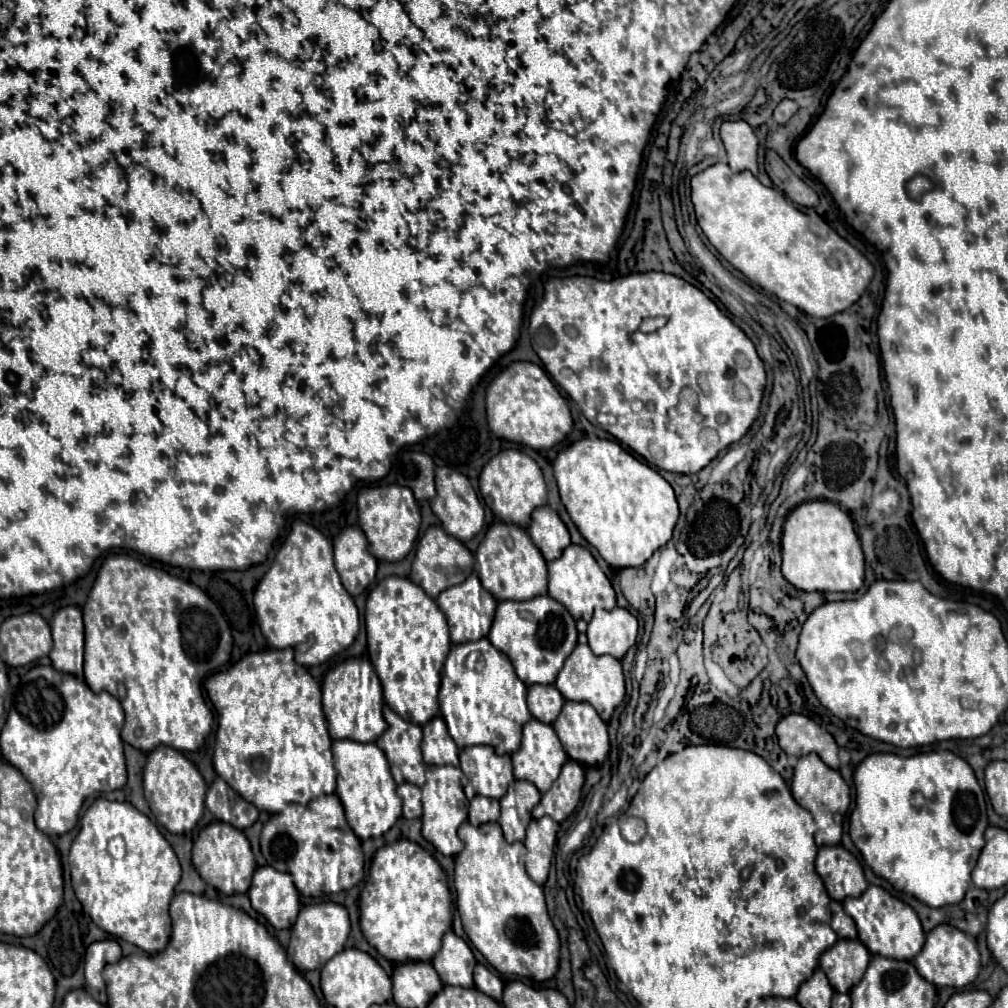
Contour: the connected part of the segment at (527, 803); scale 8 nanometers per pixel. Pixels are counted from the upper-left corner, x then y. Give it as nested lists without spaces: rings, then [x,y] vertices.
[[[515,781],[501,799],[499,825],[507,843],[525,841],[525,831],[531,821],[531,811],[539,803],[541,793],[529,781]]]

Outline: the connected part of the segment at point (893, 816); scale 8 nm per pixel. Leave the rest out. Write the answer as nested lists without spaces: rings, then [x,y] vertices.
[[[951,751],[899,757],[873,753],[855,769],[855,809],[849,819],[849,835],[865,863],[877,877],[889,881],[897,891],[913,895],[927,907],[955,905],[965,897],[977,853],[985,845],[983,833],[989,827],[985,795],[969,763]]]

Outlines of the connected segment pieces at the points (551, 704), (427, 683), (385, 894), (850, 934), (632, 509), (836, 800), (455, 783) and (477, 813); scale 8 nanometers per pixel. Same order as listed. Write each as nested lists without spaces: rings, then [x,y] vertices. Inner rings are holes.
[[[531,685],[529,687],[529,697],[527,697],[529,711],[541,723],[551,725],[557,719],[557,715],[561,713],[563,703],[565,703],[565,699],[557,691],[555,685]]]
[[[387,577],[375,585],[375,589],[367,597],[365,605],[365,629],[367,629],[367,649],[369,661],[377,671],[377,677],[383,687],[385,703],[405,721],[413,721],[415,725],[425,725],[439,713],[437,693],[441,687],[441,669],[445,657],[451,649],[449,627],[445,615],[437,609],[437,603],[423,591],[413,585],[413,581],[405,577]]]
[[[399,839],[391,845],[381,847],[369,869],[369,877],[359,897],[361,909],[361,931],[371,947],[379,951],[385,959],[393,963],[405,961],[431,961],[437,949],[441,949],[443,935],[451,929],[451,891],[447,885],[447,875],[441,865],[417,843]]]
[[[831,901],[829,927],[837,933],[839,939],[855,939],[857,937],[857,929],[853,925],[853,919],[843,911],[843,905],[839,901]]]
[[[585,437],[557,455],[553,473],[569,517],[611,567],[641,567],[671,539],[679,517],[673,487],[617,441]]]
[[[809,753],[805,757],[799,757],[797,765],[795,765],[795,775],[793,775],[793,783],[791,783],[791,793],[793,799],[805,807],[807,811],[811,811],[819,831],[815,833],[815,843],[819,847],[823,845],[839,845],[841,841],[841,823],[835,823],[835,813],[845,815],[849,805],[851,805],[851,793],[847,783],[843,781],[841,773],[835,769],[829,769],[815,753]]]
[[[453,765],[429,767],[429,769],[427,769],[427,781],[425,781],[425,785],[421,787],[421,791],[423,791],[423,797],[421,797],[421,803],[423,803],[423,817],[421,817],[421,823],[423,823],[423,827],[421,827],[421,833],[423,833],[423,837],[425,837],[441,855],[449,855],[449,857],[455,857],[455,855],[461,853],[461,849],[463,849],[463,841],[457,837],[459,825],[461,825],[463,821],[467,821],[467,806],[469,803],[465,793],[463,793],[463,785],[461,785],[463,779],[464,775],[461,773],[459,767],[453,767]]]
[[[475,795],[469,803],[469,823],[479,827],[491,821],[497,821],[499,817],[499,801]]]

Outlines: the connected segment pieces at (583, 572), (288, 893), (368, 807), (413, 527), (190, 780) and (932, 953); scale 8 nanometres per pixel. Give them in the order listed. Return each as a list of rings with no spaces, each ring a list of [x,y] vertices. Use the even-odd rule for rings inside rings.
[[[569,545],[569,549],[565,549],[557,561],[549,563],[549,597],[565,605],[565,609],[569,609],[575,619],[585,619],[587,623],[595,607],[603,607],[607,611],[615,607],[615,591],[609,579],[599,569],[593,555],[579,545]]]
[[[259,867],[247,895],[253,909],[263,915],[273,929],[293,927],[301,905],[289,873],[277,873],[273,867]]]
[[[351,739],[333,741],[333,759],[337,769],[337,797],[345,809],[345,817],[353,833],[365,841],[387,833],[401,817],[401,799],[395,789],[397,783],[391,775],[385,753],[375,743],[357,743]]]
[[[383,485],[383,487],[365,487],[357,495],[357,511],[359,511],[359,527],[363,529],[369,551],[373,557],[381,561],[401,561],[413,549],[415,539],[419,535],[421,515],[419,505],[411,493],[401,485]]]
[[[161,747],[147,755],[147,765],[143,769],[143,789],[151,813],[169,833],[189,833],[203,817],[207,783],[203,781],[197,767],[175,749]]]
[[[939,925],[927,933],[925,945],[921,953],[913,959],[913,965],[917,965],[917,971],[935,987],[961,989],[977,979],[977,973],[981,969],[981,959],[975,941],[967,933],[961,933],[959,929],[953,929],[949,925]]]

